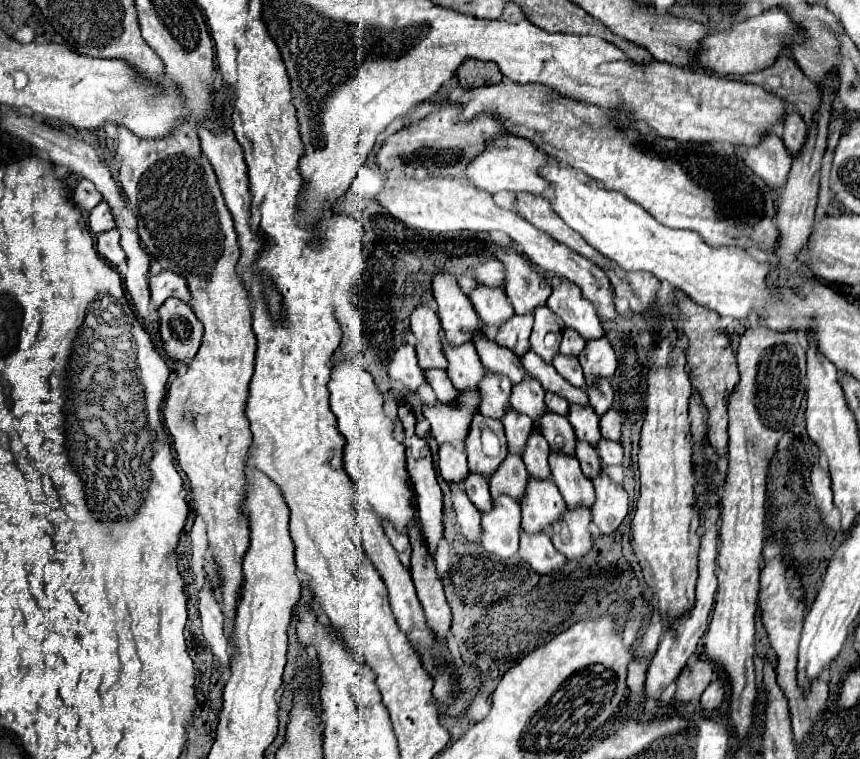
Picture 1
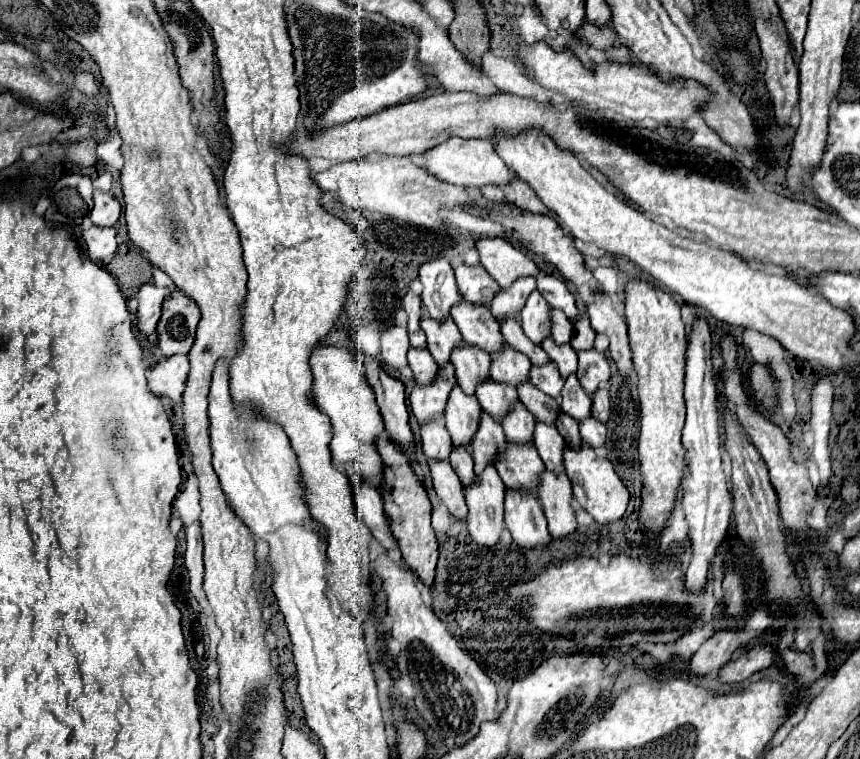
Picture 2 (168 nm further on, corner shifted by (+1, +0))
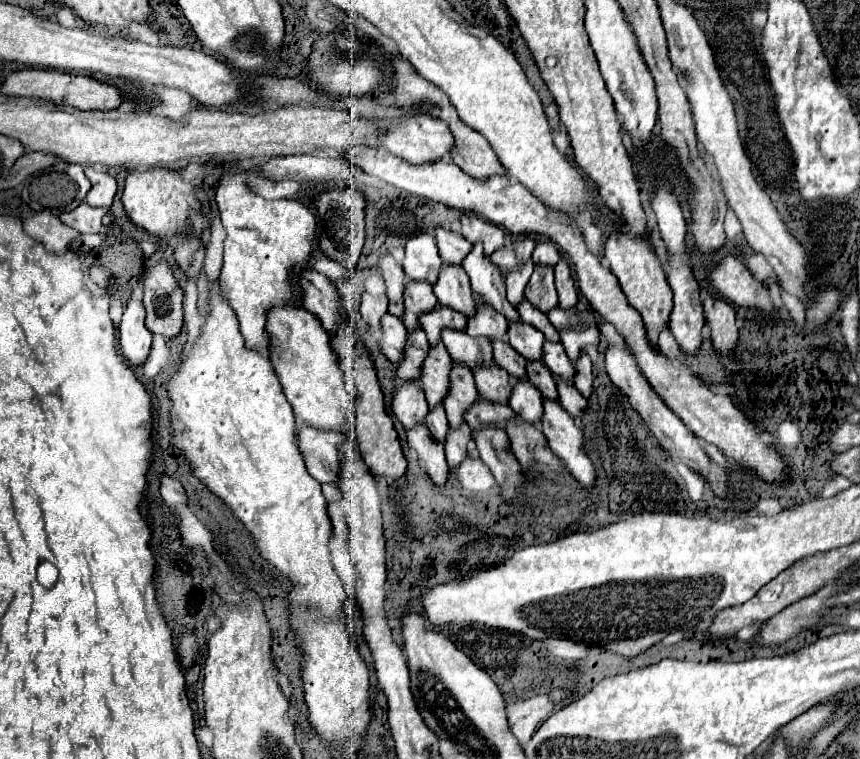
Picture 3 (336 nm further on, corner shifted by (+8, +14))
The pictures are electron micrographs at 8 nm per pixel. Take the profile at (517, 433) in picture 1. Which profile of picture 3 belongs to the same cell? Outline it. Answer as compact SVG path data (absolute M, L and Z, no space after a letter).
M445 328L441 332L441 342L445 344L447 352L457 362L465 364L477 364L477 362L489 362L491 360L491 342L485 338L471 338L467 332L457 332L451 328Z

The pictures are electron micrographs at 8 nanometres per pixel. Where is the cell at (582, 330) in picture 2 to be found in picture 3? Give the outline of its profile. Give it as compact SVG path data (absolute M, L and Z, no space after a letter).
M561 258L557 262L555 286L557 286L557 294L559 294L559 304L563 308L573 308L573 304L577 304L577 288L575 288L575 280L571 276L571 266L565 258Z

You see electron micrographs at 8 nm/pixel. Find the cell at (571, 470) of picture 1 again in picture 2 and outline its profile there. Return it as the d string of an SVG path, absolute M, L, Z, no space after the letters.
M538 422L534 430L534 446L550 472L560 474L564 470L566 442L560 438L558 430L552 430L552 426L540 426Z

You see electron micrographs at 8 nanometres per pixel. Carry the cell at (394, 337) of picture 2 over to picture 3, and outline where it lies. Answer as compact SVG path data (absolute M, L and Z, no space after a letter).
M367 292L361 296L361 316L363 316L363 320L365 320L373 330L379 330L379 328L381 328L379 320L381 320L381 316L383 316L385 312L387 312L387 298L385 298L385 296L375 298L375 296L367 294Z

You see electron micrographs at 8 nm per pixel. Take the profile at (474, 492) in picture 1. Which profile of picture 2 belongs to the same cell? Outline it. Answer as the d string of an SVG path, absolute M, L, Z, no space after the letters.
M454 448L454 454L450 458L450 466L454 468L454 472L458 474L458 478L464 486L472 486L472 482L476 480L476 474L474 474L474 460L472 460L470 452Z

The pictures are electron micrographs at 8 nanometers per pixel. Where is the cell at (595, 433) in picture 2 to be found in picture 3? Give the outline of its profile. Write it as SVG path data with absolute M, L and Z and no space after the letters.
M555 378L557 382L557 394L559 394L559 404L573 416L581 416L581 412L585 410L587 406L587 400L577 392L577 388L573 386L573 382L567 382L567 380L559 380Z

